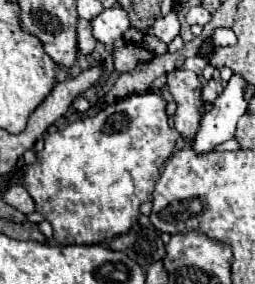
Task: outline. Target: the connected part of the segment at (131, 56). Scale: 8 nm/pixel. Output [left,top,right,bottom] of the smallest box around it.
[113,43,153,73]

